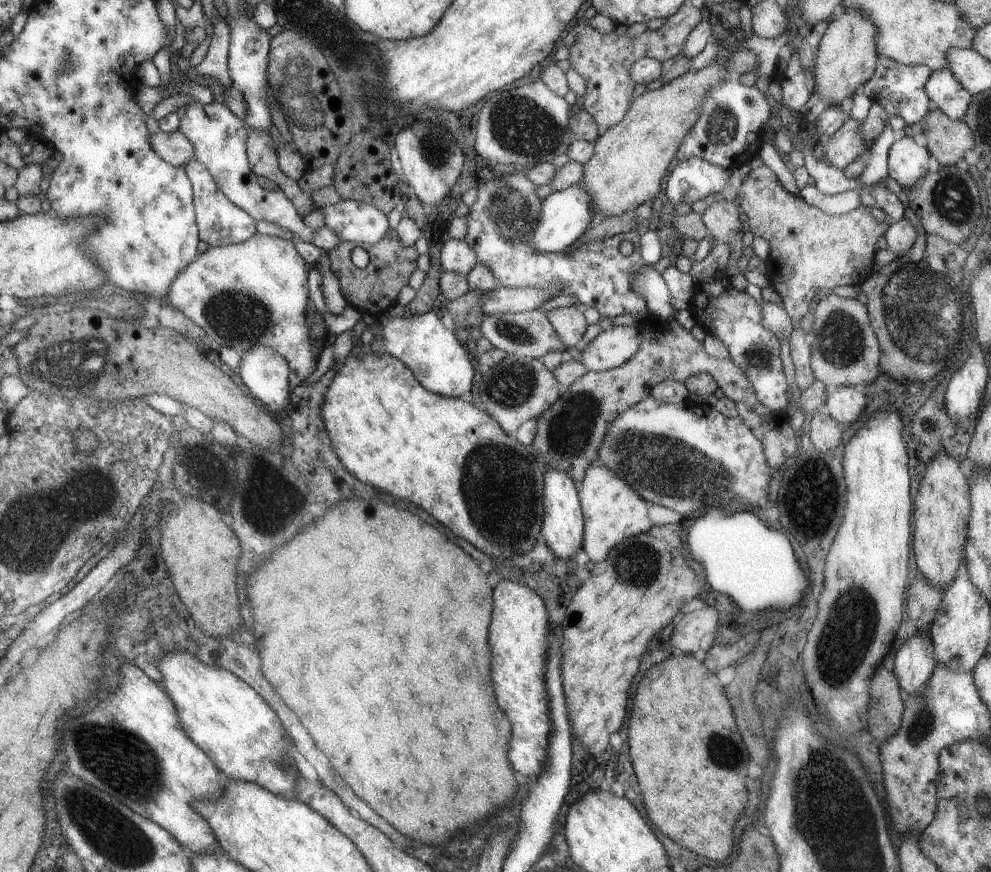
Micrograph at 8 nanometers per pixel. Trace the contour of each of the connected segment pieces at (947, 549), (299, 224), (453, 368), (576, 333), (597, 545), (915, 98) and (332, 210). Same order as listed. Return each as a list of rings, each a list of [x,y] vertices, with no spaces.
[[[939,450],[925,468],[921,482],[915,482],[913,500],[913,553],[918,575],[924,577],[937,589],[943,592],[956,575],[957,568],[963,561],[963,549],[967,543],[968,517],[971,515],[971,487],[967,475],[962,471],[959,462]]]
[[[213,101],[202,106],[199,103],[185,104],[175,110],[180,124],[178,132],[191,144],[194,159],[198,161],[213,180],[215,189],[224,195],[231,204],[249,214],[257,221],[275,224],[281,229],[290,231],[301,241],[311,243],[314,230],[306,227],[283,192],[265,191],[257,183],[256,177],[250,170],[246,156],[246,141],[248,130],[241,119],[234,116],[223,104]]]
[[[431,309],[423,313],[395,316],[395,318],[385,313],[379,317],[379,320],[382,323],[381,352],[391,354],[403,362],[415,374],[419,385],[423,385],[428,392],[442,396],[459,397],[463,392],[469,393],[473,382],[473,368],[469,364],[467,352],[453,336],[453,332],[439,322],[439,318]]]
[[[553,308],[544,314],[558,340],[565,347],[573,350],[573,347],[580,344],[588,324],[579,308]]]
[[[590,466],[579,483],[581,509],[584,512],[582,550],[587,553],[591,564],[601,563],[621,540],[646,532],[651,527],[646,516],[651,505],[637,496],[629,485],[605,466]]]
[[[881,57],[876,60],[872,79],[867,80],[858,91],[867,96],[869,101],[879,104],[889,117],[897,116],[904,121],[905,125],[918,123],[932,108],[931,101],[924,90],[925,82],[931,72],[926,65],[901,65]]]
[[[343,199],[319,209],[324,225],[333,229],[345,242],[376,244],[388,233],[387,216],[372,205]]]

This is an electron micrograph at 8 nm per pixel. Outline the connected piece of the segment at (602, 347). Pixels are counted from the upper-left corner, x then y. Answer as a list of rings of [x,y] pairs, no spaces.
[[[613,326],[597,334],[575,355],[586,371],[607,371],[630,359],[640,347],[637,327]]]

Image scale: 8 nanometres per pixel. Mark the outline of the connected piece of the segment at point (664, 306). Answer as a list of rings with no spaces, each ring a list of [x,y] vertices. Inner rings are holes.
[[[643,265],[641,270],[628,277],[632,288],[648,302],[650,313],[663,319],[672,319],[675,310],[671,306],[671,297],[664,278],[652,265]]]

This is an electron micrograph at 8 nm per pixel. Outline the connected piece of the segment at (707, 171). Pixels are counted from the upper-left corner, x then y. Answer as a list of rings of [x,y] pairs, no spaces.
[[[685,158],[678,161],[669,172],[669,178],[665,182],[666,201],[672,204],[684,202],[690,206],[709,194],[719,197],[731,174],[731,171],[708,164],[705,160]]]

